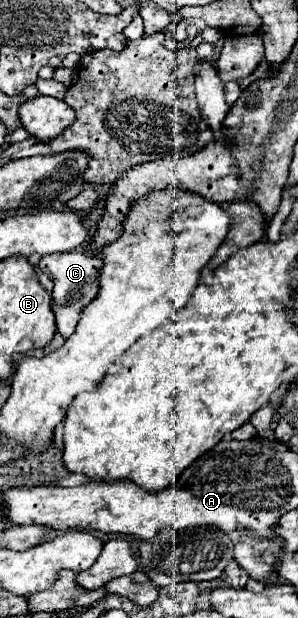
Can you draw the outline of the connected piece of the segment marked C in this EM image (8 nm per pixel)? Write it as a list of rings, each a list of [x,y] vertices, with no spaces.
[[[82,250],[60,252],[60,254],[46,254],[46,256],[42,256],[38,268],[54,282],[52,310],[56,314],[56,326],[58,326],[58,332],[64,338],[68,338],[74,332],[76,324],[78,324],[78,316],[80,316],[82,308],[86,304],[90,304],[92,298],[96,296],[96,290],[98,290],[96,276],[98,276],[98,272],[102,268],[102,258],[86,254]]]

